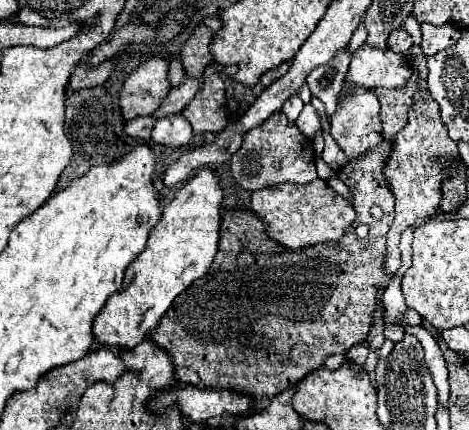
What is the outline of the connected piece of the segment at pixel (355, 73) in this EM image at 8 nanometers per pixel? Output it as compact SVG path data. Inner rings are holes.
M362 45L354 55L342 91L348 87L402 87L410 69L404 55L390 49Z

